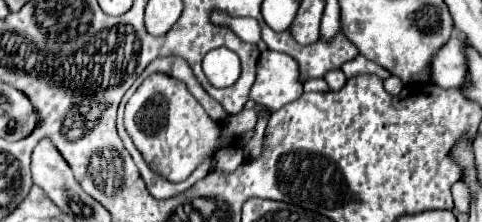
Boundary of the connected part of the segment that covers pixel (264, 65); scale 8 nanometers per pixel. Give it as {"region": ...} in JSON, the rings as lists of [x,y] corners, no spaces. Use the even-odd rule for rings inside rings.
{"region":[[[265,50],[257,64],[257,80],[251,88],[251,98],[259,106],[279,110],[303,94],[299,80],[299,64],[293,56]]]}

